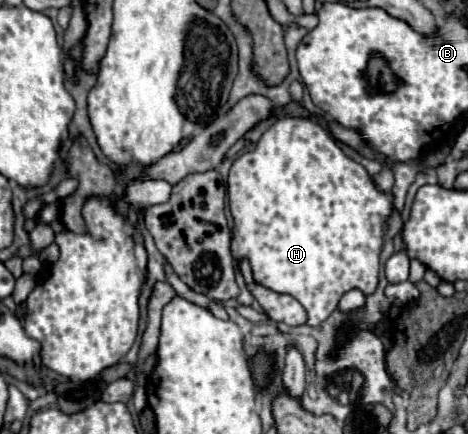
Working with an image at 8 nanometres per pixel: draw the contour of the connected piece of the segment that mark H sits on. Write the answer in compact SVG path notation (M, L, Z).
M283 116L263 132L253 152L239 156L229 170L229 210L235 226L231 252L235 262L247 260L255 282L295 296L307 310L307 324L319 326L339 304L339 298L357 288L365 296L379 284L379 254L393 212L393 194L379 192L367 170L349 158L329 132L311 118Z

